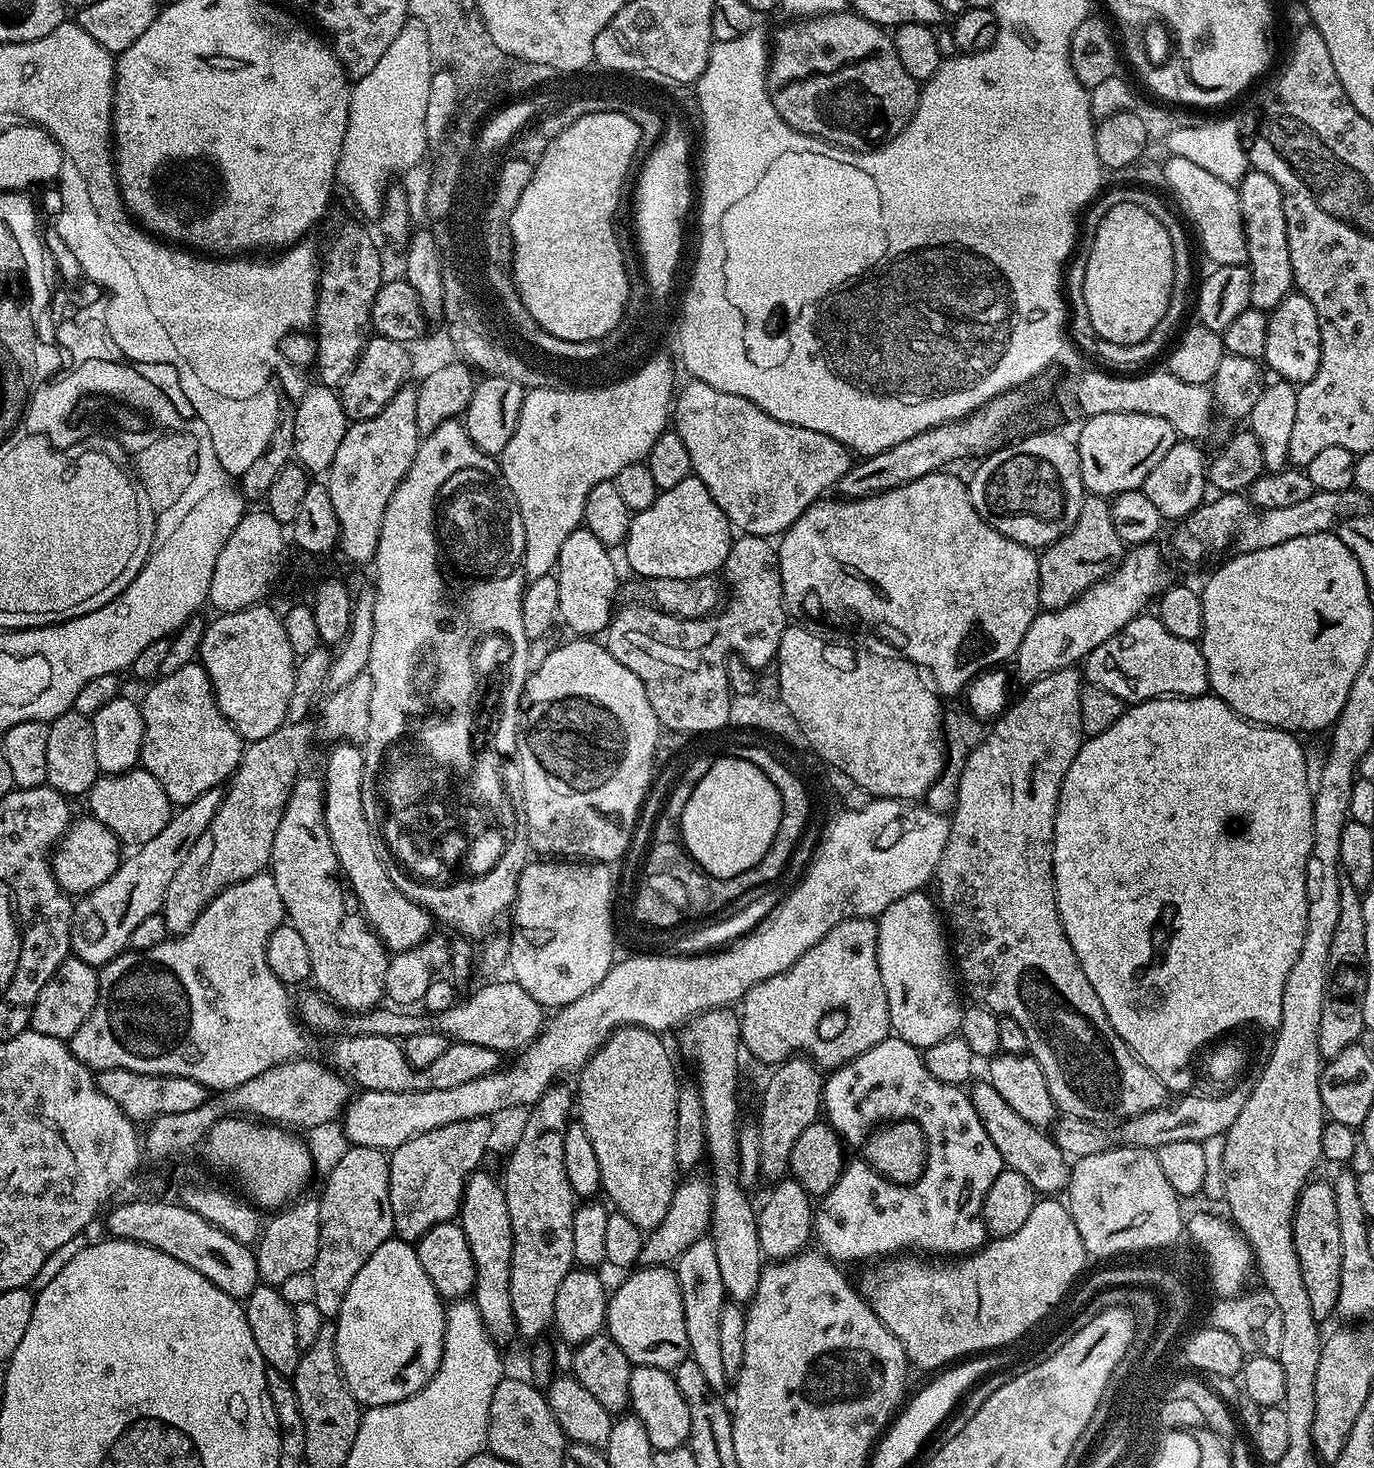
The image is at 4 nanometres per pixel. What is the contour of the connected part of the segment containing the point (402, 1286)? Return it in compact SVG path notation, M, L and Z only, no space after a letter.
M393 1238L382 1242L382 1246L378 1246L378 1250L374 1250L374 1254L370 1254L366 1266L362 1266L362 1270L358 1270L358 1274L354 1274L354 1282L350 1282L350 1290L346 1290L346 1298L342 1298L340 1312L334 1317L336 1326L336 1360L340 1364L340 1374L344 1378L344 1384L350 1390L350 1394L357 1404L365 1409L370 1409L378 1406L390 1406L394 1402L402 1402L406 1398L418 1394L418 1390L422 1390L426 1386L426 1382L430 1382L430 1378L434 1378L434 1374L442 1362L445 1311L445 1301L434 1290L430 1278L426 1278L426 1270L422 1270L422 1262L418 1262L415 1247L409 1241Z

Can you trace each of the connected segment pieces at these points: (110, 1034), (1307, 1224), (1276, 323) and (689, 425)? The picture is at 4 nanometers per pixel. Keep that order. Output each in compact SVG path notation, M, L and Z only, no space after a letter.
M267 871L223 888L204 907L202 914L198 914L194 926L184 936L166 939L145 952L125 950L99 969L100 989L96 1005L94 1010L90 1010L90 1018L86 1018L82 1026L78 1026L78 1034L74 1034L72 1039L67 1041L68 1049L74 1054L74 1058L78 1058L78 1062L93 1070L121 1068L151 1076L194 1078L194 1082L216 1094L229 1092L234 1086L242 1086L242 1082L250 1082L250 1078L258 1078L262 1070L270 1070L275 1064L301 1059L307 1053L304 1051L308 1048L309 1033L294 1011L294 1000L288 997L289 989L276 977L274 970L270 970L270 962L266 962L266 942L275 928L285 923L285 920L286 913L282 906L282 898L278 895L278 886L274 886L274 878Z
M1309 1182L1300 1192L1292 1233L1298 1266L1302 1266L1302 1282L1306 1282L1306 1295L1310 1297L1310 1310L1316 1321L1324 1322L1338 1306L1338 1290L1342 1286L1342 1234L1338 1234L1338 1206L1334 1206L1332 1184L1316 1183Z
M1299 294L1290 295L1270 313L1266 330L1266 350L1262 360L1269 369L1272 367L1276 371L1275 375L1279 379L1297 386L1310 382L1310 378L1318 374L1320 331L1318 314L1314 306L1310 306L1310 298Z
M689 379L687 383L674 400L674 431L682 438L686 454L690 454L693 473L710 490L733 529L750 536L779 537L809 506L831 493L842 474L851 470L853 453L830 434L782 422L754 406L754 402L714 390L701 380Z

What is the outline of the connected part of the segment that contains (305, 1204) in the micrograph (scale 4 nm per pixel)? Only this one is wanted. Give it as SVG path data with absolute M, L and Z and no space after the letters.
M297 1199L279 1209L272 1221L263 1225L260 1239L255 1245L256 1265L261 1284L284 1286L295 1276L311 1273L318 1258L320 1245L320 1202L319 1199Z

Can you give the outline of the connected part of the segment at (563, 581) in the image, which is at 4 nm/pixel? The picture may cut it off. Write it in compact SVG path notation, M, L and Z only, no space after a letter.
M583 526L572 531L562 542L554 575L558 582L558 610L562 624L580 638L592 638L607 629L613 615L612 599L616 596L616 564L609 545L598 542Z

